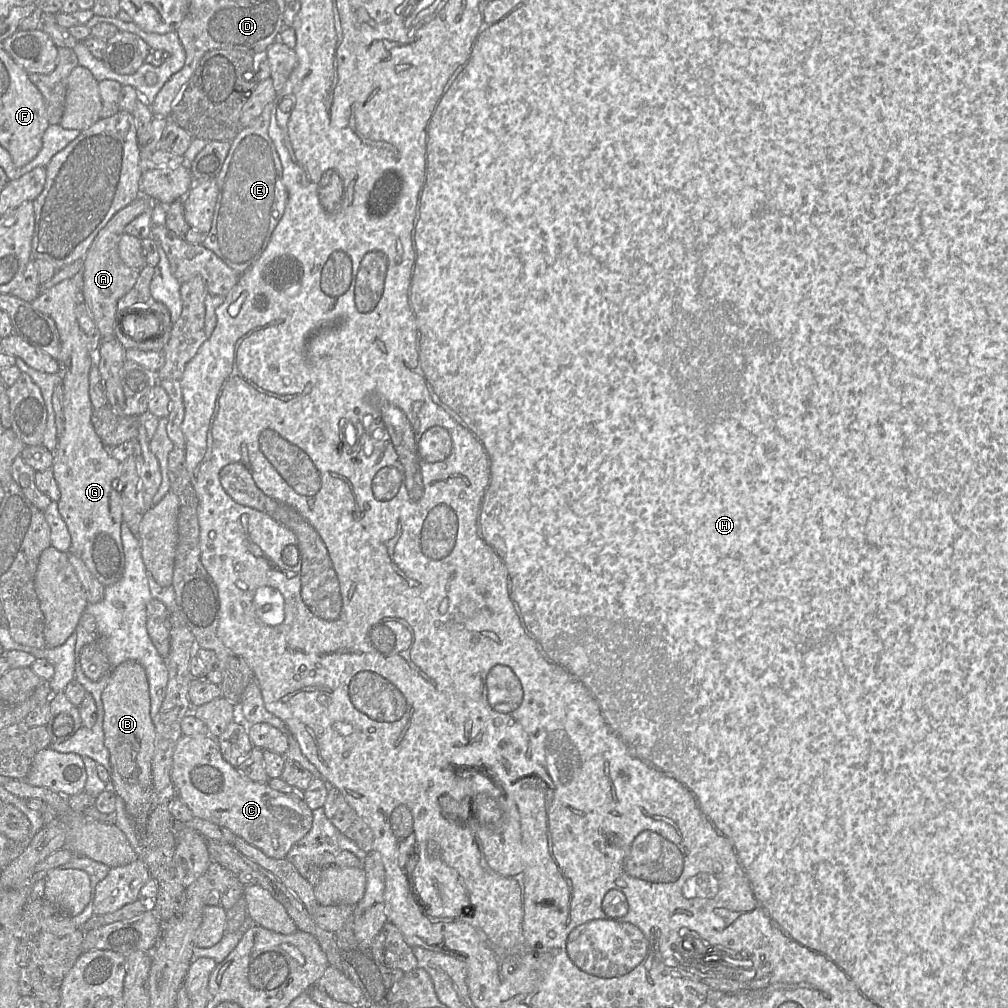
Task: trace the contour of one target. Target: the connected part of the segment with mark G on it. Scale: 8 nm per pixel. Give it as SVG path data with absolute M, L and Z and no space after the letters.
M77 273L72 278L63 280L31 302L32 306L47 315L55 322L61 341L61 371L63 384L64 431L58 438L54 451L52 472L60 490L57 501L58 511L65 521L71 537L69 552L79 557L91 574L104 586L111 586L121 580L124 573L125 557L121 541L122 499L116 489L120 475L120 463L113 458L103 444L92 424L92 406L89 396L89 373L95 364L95 354L88 347L87 339L76 318L75 308L82 301L83 277Z

